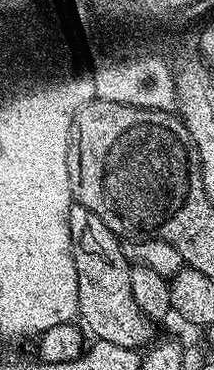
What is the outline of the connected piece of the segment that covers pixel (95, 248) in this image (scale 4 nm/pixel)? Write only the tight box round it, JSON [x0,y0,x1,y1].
[69,203,155,351]

